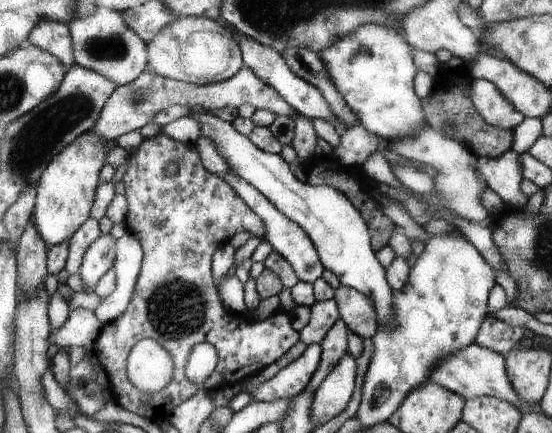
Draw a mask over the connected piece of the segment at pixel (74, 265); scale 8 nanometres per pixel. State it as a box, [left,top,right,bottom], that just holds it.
[65,218,101,276]

